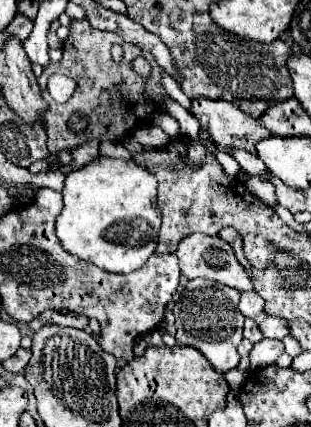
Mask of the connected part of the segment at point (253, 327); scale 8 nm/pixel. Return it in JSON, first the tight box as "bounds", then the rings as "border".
{"bounds":[244,319,262,343],"border":[[[246,319],[246,323],[244,323],[244,339],[250,339],[252,343],[258,343],[262,339],[262,331],[258,329],[254,319]]]}

